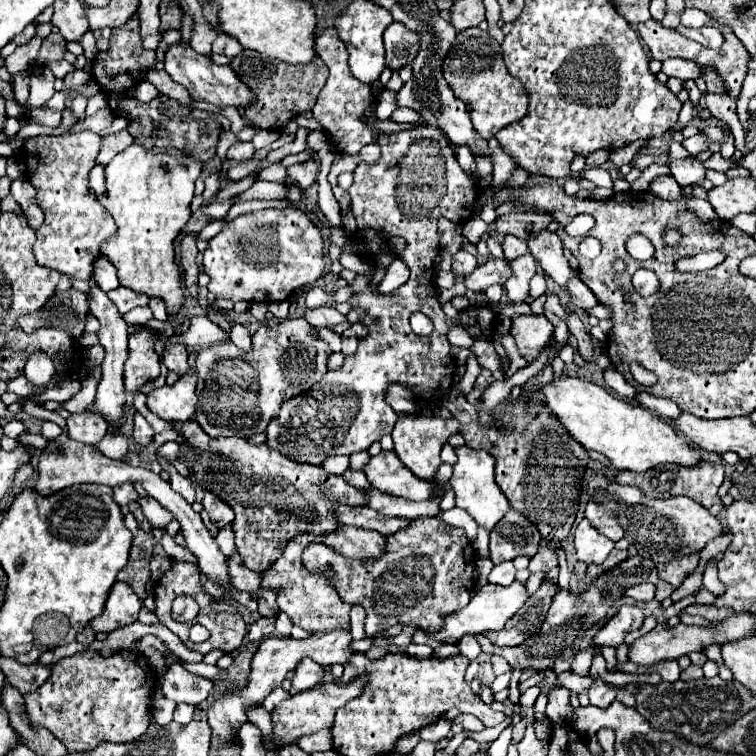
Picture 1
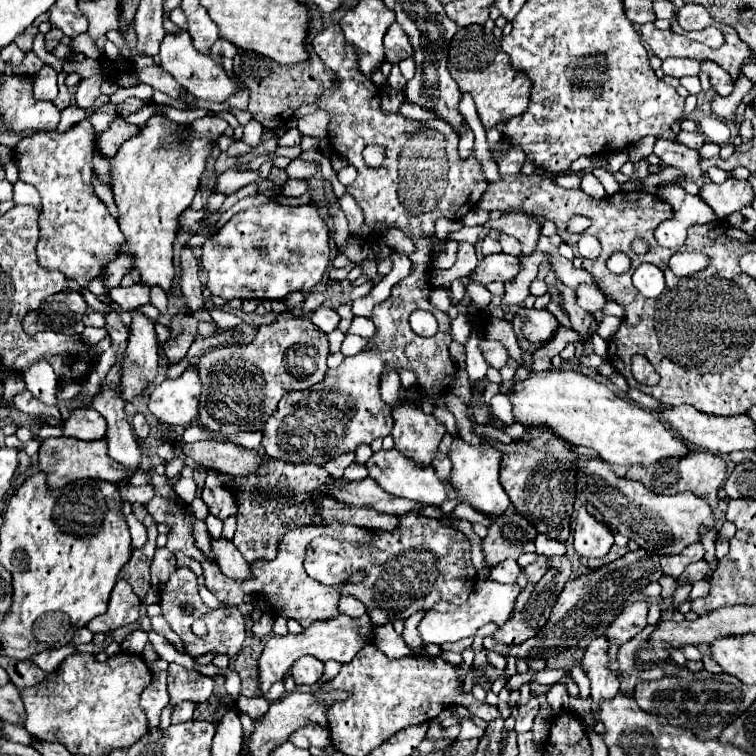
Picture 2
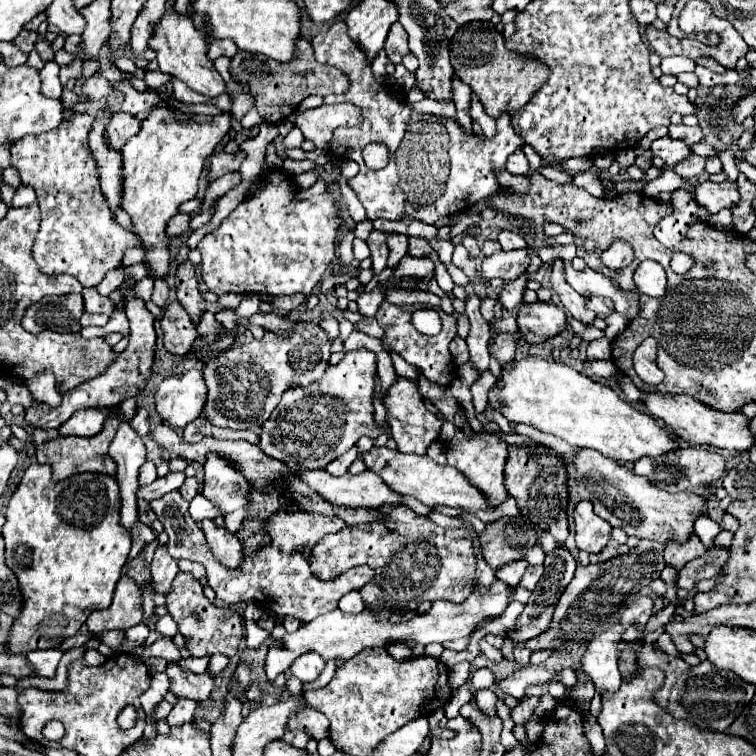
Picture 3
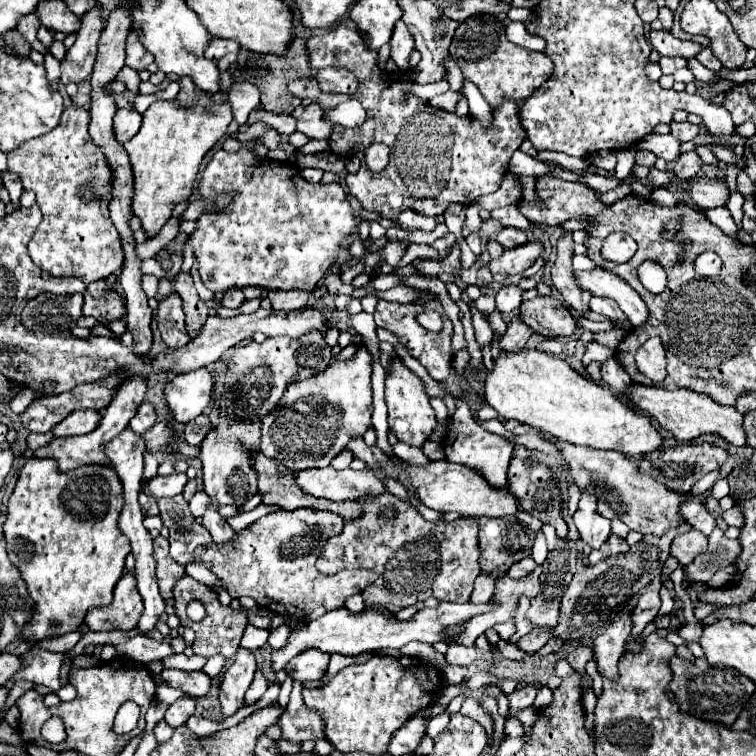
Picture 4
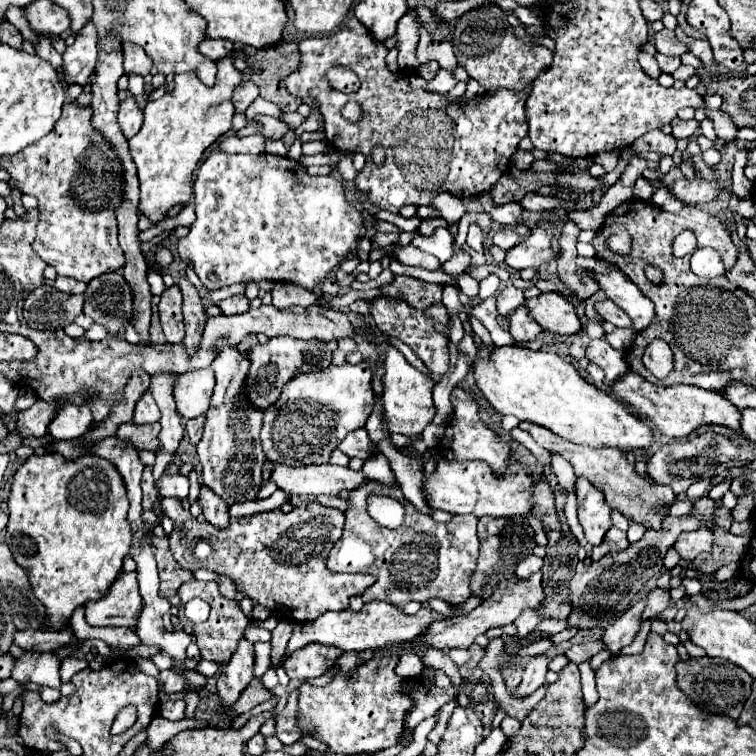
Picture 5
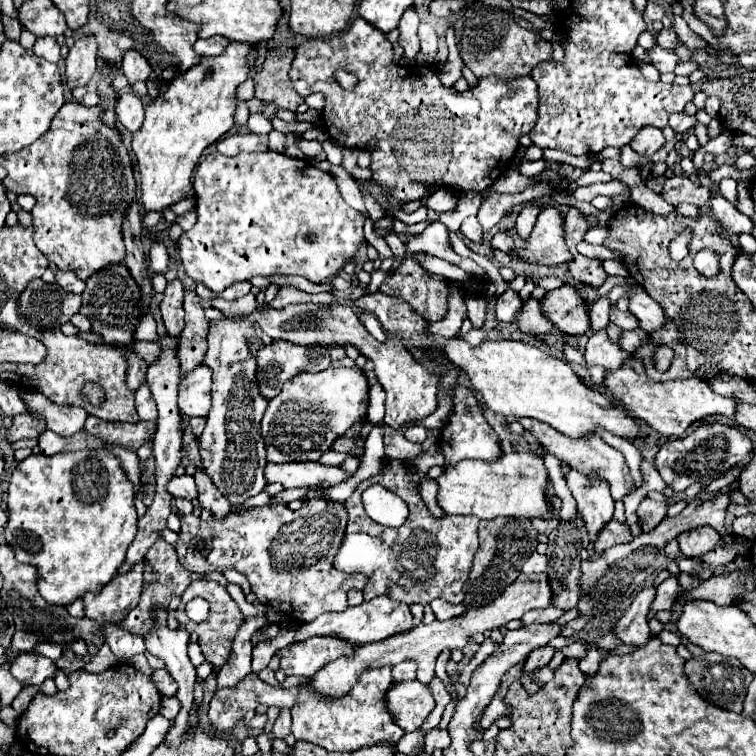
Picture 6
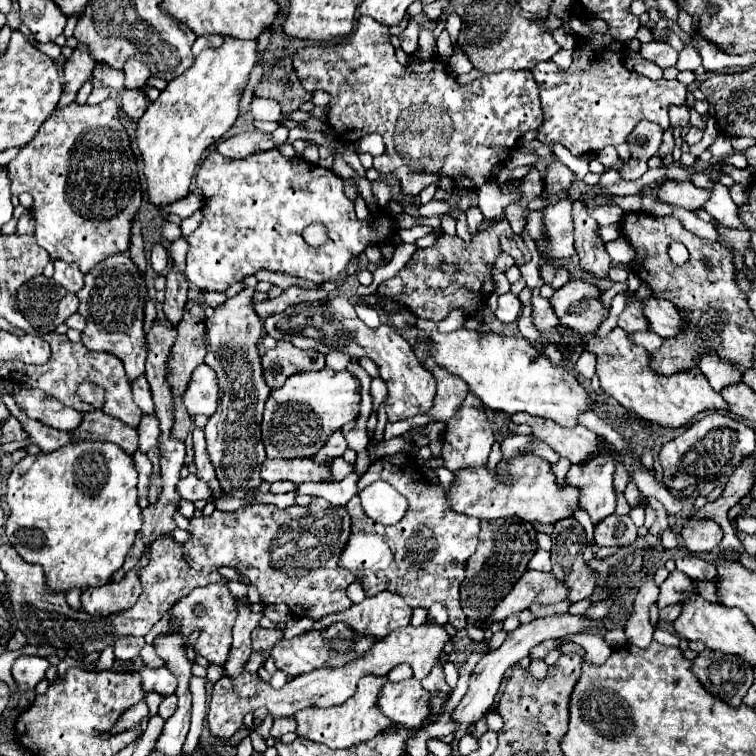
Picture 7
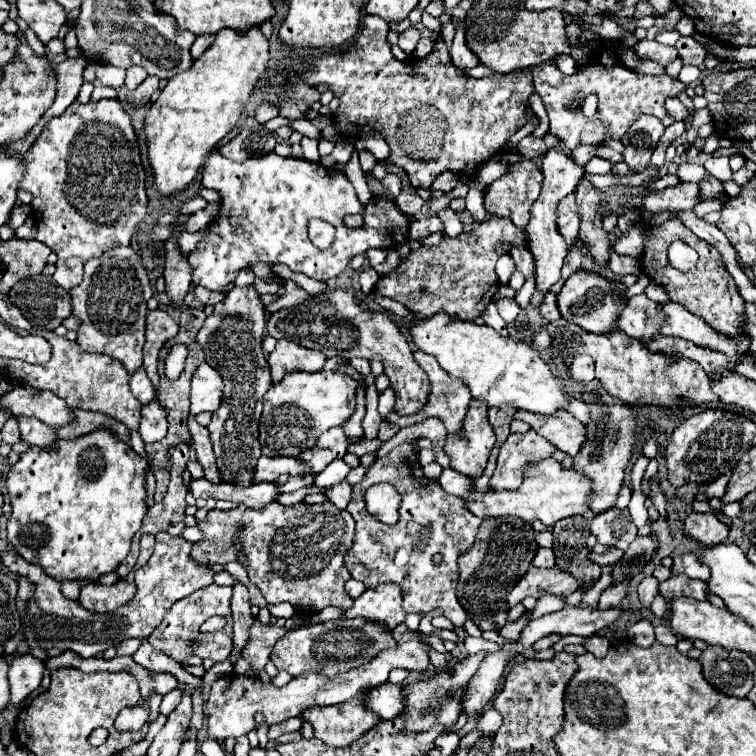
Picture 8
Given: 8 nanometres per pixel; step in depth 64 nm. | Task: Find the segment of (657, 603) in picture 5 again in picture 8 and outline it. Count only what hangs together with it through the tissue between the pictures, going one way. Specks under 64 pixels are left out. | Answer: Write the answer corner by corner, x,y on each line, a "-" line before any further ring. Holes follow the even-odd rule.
672,574
666,582
660,584
660,594
666,602
672,602
674,598
706,598
706,582
692,580
686,574

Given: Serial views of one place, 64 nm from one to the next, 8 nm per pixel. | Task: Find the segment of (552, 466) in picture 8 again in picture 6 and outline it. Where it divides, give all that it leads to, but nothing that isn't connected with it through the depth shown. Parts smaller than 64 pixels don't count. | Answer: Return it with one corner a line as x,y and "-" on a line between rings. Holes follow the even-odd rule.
514,452
514,454
504,454
500,462
482,462
482,460
462,460
454,466
444,464
442,474
438,476
438,506
446,514
472,514
478,518
496,518
496,516
526,516
526,518
536,518
536,516
548,516
548,508
552,506
550,498
544,494
546,488
546,468
544,462
532,454
532,452

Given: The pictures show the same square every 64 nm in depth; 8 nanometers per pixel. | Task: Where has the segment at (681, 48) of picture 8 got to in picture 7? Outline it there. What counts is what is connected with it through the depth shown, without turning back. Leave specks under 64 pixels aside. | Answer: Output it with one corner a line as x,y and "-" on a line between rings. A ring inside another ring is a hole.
686,44
684,50
682,50
680,56
678,56
676,70
678,70
678,72
682,72
682,70
690,70
690,72
694,72
700,64
702,64
702,58
700,58
700,54
696,52
696,48
694,48
692,44

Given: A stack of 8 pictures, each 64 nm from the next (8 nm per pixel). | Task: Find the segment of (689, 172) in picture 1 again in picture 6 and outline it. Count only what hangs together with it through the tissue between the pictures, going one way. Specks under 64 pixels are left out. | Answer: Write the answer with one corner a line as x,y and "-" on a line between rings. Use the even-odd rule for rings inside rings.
648,128
648,130
640,130
640,134
636,134
636,138
630,142
630,148
636,150
642,156
652,156
654,152
658,152
664,146
664,134
660,128

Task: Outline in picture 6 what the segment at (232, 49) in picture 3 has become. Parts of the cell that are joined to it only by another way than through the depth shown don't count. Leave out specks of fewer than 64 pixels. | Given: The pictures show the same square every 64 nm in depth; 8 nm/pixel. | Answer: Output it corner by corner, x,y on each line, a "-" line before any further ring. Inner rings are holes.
208,38
208,40
198,40
194,44
194,50
200,54
200,56
218,56
224,52
224,48
230,44
228,38

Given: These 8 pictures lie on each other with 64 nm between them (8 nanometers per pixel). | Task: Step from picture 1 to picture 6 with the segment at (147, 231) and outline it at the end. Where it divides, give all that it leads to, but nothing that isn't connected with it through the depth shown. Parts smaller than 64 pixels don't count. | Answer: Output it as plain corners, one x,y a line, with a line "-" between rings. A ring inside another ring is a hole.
230,42
224,54
202,58
200,66
178,74
168,84
168,90
146,106
144,124
132,136
132,152
136,154
140,170
140,200
148,212
162,212
164,208
194,196
192,172
198,166
202,152
234,124
236,88
248,78
248,54
248,44
-
208,70
212,70
212,78
206,76

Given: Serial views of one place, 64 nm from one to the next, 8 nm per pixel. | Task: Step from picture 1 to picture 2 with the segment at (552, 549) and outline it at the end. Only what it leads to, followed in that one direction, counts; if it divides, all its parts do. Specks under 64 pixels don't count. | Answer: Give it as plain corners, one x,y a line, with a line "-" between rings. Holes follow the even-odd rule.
538,556
530,566
526,566
526,572
528,572
528,580
530,582
538,582
544,574
546,574
546,570
550,568
550,562
548,562
550,558
548,556

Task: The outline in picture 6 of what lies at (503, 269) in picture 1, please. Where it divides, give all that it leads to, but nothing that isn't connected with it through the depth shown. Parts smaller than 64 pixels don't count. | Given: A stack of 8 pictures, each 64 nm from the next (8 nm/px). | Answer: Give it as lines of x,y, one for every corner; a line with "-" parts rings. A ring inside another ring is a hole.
546,206
536,218
534,230
522,246
514,250
514,254
524,262
536,264
562,264
568,262
570,256
564,244
564,218
558,208

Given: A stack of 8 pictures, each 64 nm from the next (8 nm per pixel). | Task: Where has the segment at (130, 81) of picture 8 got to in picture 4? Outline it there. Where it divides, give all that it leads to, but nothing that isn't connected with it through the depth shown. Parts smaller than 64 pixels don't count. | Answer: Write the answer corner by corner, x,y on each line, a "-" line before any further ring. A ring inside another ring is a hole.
132,30
126,42
126,66
134,70
146,70
154,62
154,56
140,44
138,30

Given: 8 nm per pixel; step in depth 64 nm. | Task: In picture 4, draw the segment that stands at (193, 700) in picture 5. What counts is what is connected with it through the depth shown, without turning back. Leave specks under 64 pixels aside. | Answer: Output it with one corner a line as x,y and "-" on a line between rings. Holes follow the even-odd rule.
166,683
156,684
156,697
157,699
164,701
168,704
172,704
179,698
185,697
182,690
178,690
172,687
169,687

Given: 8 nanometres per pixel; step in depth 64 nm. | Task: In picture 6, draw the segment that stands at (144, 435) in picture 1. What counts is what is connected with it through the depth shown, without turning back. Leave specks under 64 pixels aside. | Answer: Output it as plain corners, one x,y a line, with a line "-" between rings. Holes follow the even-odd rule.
146,384
140,386
140,390
136,390
136,412
138,412
140,420
156,420
158,418
156,402

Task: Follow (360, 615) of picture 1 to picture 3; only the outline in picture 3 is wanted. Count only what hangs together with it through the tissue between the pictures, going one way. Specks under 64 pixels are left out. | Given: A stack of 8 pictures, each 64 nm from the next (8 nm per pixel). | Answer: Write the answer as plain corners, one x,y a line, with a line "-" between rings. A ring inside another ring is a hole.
348,592
348,594
344,594
340,598
338,608
344,610
344,612
350,612
350,614
360,614
366,606
364,606
364,602
362,602
362,598
360,598
358,592

